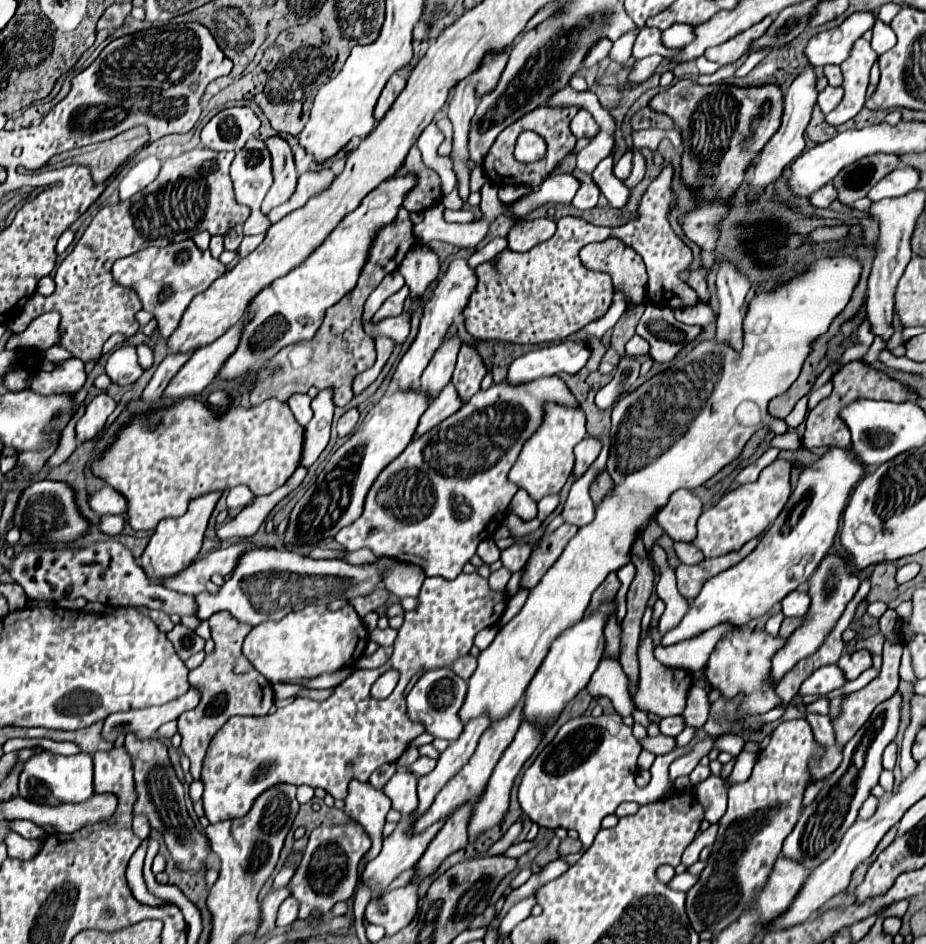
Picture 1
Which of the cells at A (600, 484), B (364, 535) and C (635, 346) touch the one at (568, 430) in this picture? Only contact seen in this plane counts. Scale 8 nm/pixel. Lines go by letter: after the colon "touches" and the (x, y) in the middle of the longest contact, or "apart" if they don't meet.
A: apart
B: touches (531, 436)
C: apart

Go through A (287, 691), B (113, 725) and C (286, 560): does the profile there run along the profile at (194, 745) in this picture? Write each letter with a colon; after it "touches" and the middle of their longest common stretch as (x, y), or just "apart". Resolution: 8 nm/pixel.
A: touches (273, 692)
B: touches (194, 706)
C: touches (233, 616)

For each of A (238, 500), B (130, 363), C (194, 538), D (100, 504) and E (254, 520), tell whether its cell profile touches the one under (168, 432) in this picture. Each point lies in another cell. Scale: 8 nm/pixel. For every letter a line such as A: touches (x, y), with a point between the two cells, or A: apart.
A: touches (245, 485)
B: apart
C: touches (186, 508)
D: touches (120, 495)
E: touches (281, 485)

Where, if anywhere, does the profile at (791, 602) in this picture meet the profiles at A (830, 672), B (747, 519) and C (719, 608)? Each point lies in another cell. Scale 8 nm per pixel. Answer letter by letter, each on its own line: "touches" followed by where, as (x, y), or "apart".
A: apart
B: apart
C: touches (789, 593)

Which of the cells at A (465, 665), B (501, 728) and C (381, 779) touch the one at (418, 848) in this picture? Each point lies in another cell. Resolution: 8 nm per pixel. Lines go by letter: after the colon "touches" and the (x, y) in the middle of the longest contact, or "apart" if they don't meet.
A: apart
B: touches (423, 829)
C: apart

